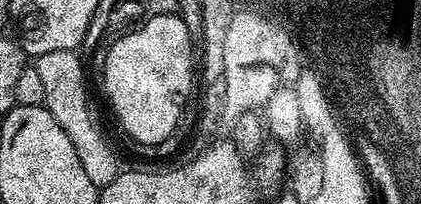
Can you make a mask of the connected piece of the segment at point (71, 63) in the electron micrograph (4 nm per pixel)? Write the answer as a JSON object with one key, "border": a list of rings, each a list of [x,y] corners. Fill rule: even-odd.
{"border":[[[73,49],[64,51],[48,51],[48,55],[40,55],[33,62],[32,68],[40,74],[40,84],[44,86],[46,110],[64,127],[64,135],[72,139],[72,147],[76,147],[76,156],[87,173],[88,179],[96,187],[112,183],[120,172],[118,157],[90,106],[90,89],[86,86],[86,69],[82,66],[79,54]]]}

